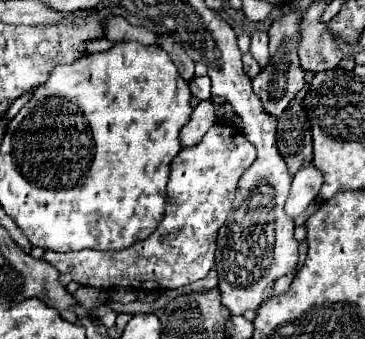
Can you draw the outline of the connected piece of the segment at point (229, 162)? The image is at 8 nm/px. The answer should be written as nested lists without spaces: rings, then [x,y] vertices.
[[[215,124],[209,128],[205,138],[189,148],[183,148],[175,160],[171,162],[169,182],[167,182],[167,198],[165,198],[165,214],[155,228],[155,232],[125,250],[111,250],[111,252],[99,252],[99,250],[79,250],[79,252],[53,252],[45,250],[43,260],[49,262],[53,268],[57,268],[61,274],[71,274],[73,282],[81,286],[93,286],[93,288],[133,288],[133,290],[171,290],[185,284],[193,284],[197,280],[203,280],[213,264],[215,264],[215,250],[217,250],[217,232],[223,226],[227,214],[233,208],[235,188],[243,172],[253,164],[255,160],[255,148],[253,144],[241,134],[237,126],[231,124]]]

